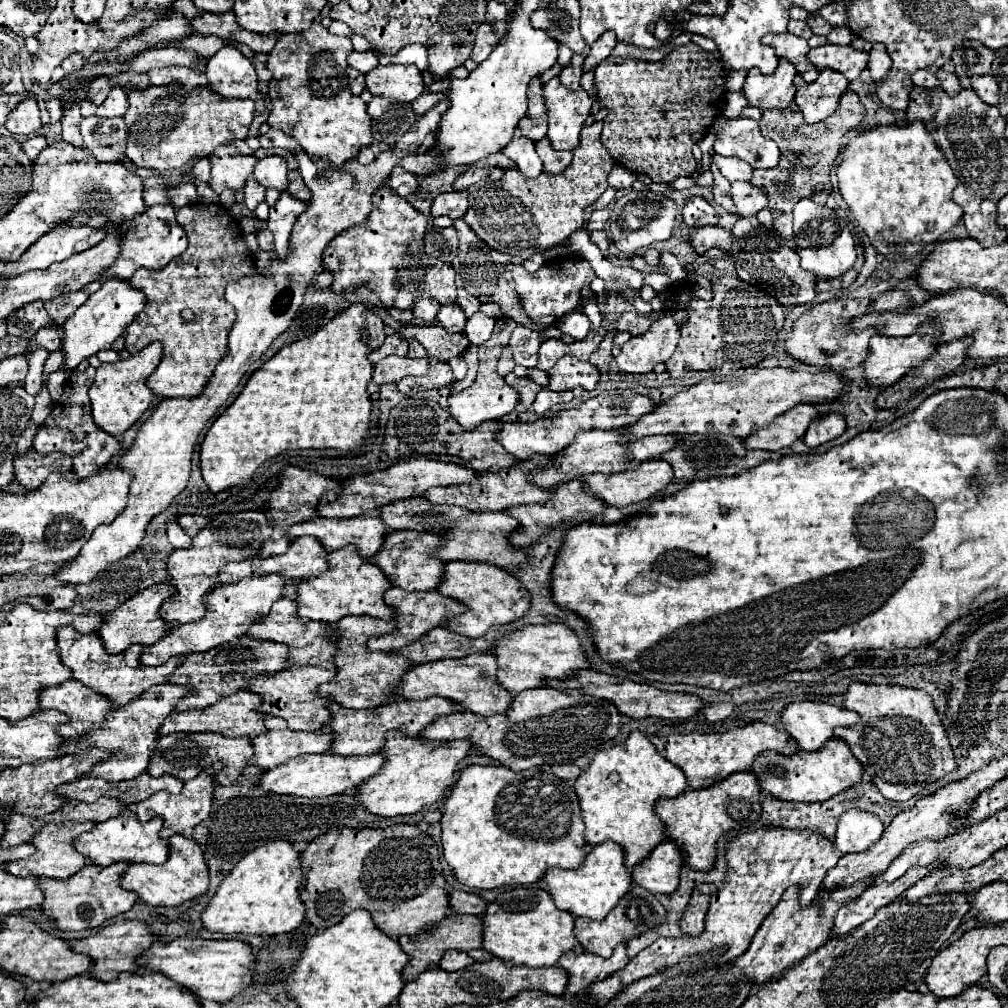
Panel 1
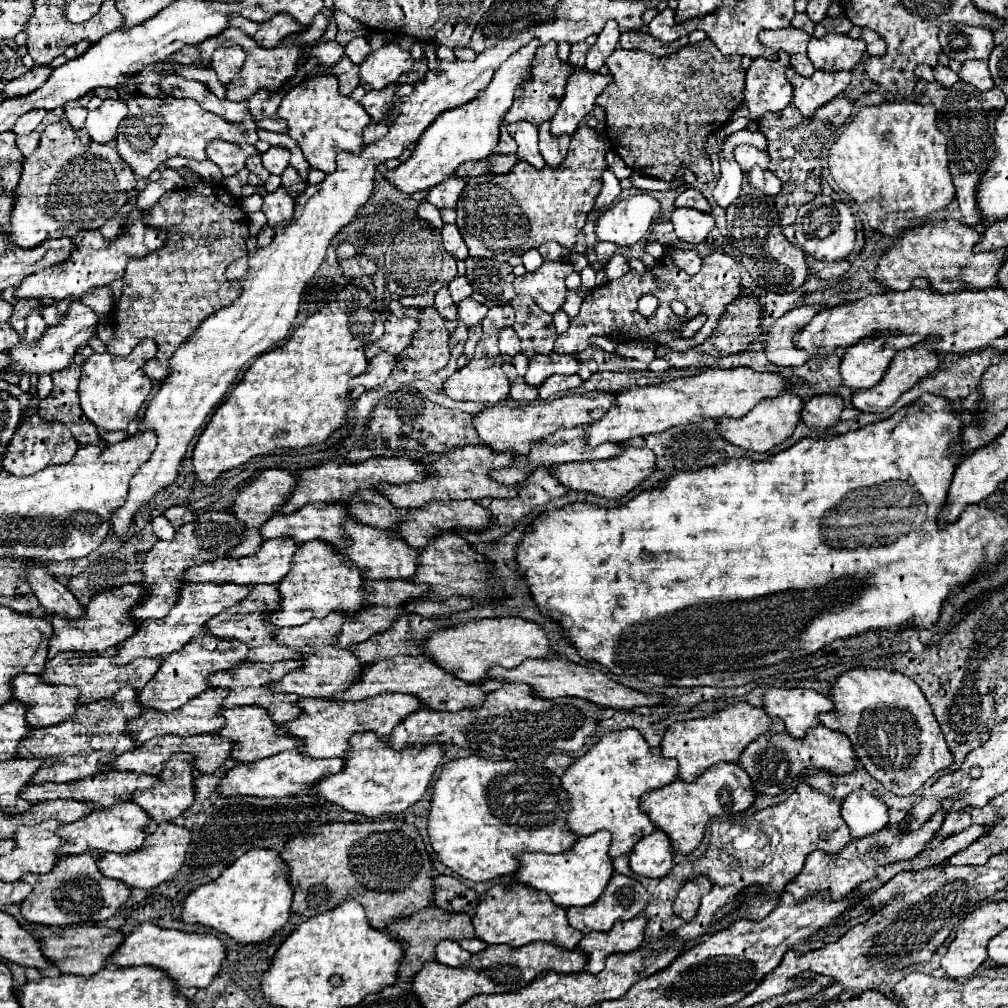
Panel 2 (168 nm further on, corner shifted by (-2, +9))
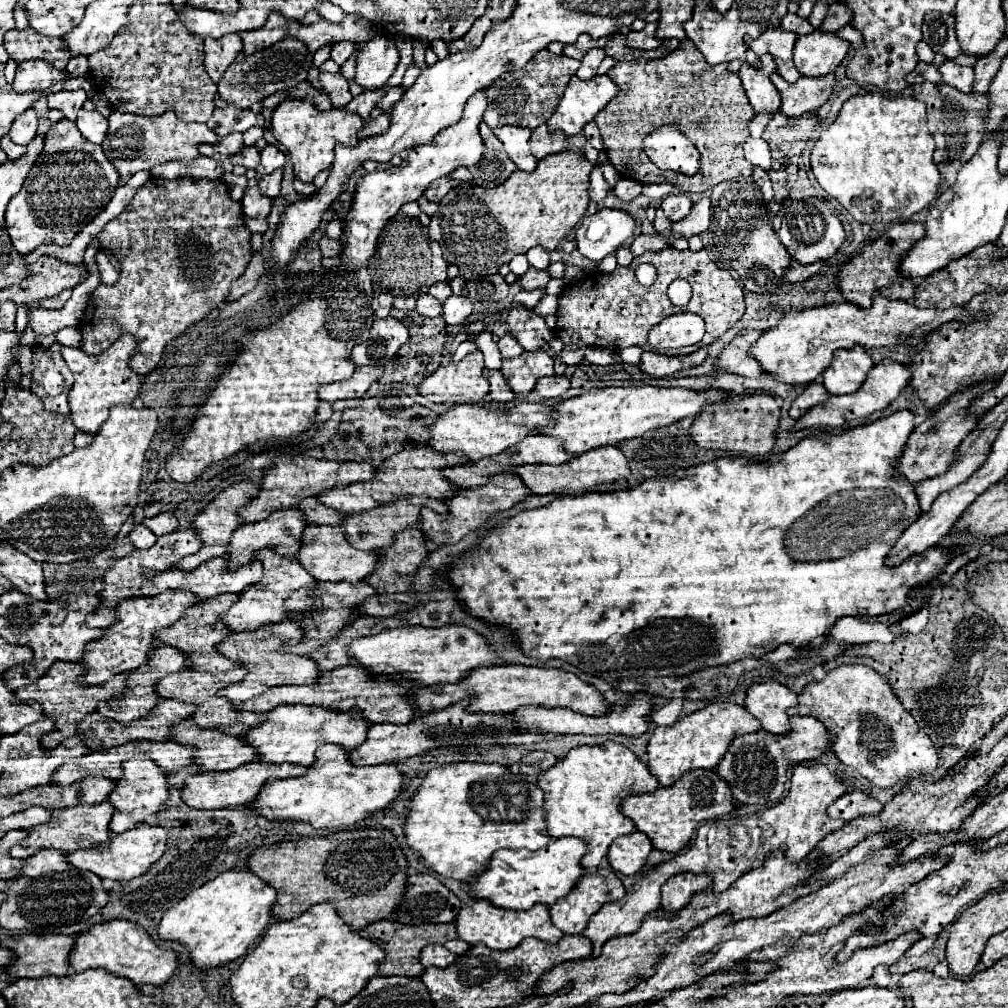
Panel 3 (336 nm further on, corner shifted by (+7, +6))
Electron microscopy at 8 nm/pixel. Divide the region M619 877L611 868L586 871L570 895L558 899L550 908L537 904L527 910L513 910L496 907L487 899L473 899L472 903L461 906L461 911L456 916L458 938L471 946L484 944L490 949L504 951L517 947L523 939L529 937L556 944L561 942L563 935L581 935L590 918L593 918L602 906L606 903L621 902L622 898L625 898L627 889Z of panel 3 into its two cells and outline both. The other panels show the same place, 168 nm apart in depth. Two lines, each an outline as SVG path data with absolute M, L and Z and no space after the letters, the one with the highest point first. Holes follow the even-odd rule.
M597 868L593 871L586 871L582 875L581 882L577 883L570 895L563 899L558 899L549 908L550 918L554 926L559 931L563 931L565 935L581 935L585 931L586 924L590 922L594 914L601 910L606 903L621 902L627 893L620 875L614 872L611 868Z
M473 899L472 903L461 906L456 916L458 938L469 945L484 944L495 950L508 950L517 947L523 939L535 937L539 941L556 944L561 942L563 931L559 931L552 923L549 908L544 905L533 905L527 910L513 910L505 907L496 907L487 899Z

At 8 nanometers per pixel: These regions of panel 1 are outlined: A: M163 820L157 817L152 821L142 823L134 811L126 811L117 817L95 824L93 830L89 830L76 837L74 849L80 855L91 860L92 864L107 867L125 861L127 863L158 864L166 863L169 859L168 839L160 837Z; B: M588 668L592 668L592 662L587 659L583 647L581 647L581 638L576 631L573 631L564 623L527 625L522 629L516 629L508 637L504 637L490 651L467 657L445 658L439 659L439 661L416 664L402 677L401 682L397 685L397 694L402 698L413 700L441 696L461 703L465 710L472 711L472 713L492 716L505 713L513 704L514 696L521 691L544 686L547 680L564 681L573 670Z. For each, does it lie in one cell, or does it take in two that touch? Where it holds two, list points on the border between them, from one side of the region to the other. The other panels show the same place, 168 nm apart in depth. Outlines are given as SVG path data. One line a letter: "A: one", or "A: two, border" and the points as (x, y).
A: one
B: two, border (489, 651), (495, 654), (497, 663), (496, 677), (498, 681), (514, 695)

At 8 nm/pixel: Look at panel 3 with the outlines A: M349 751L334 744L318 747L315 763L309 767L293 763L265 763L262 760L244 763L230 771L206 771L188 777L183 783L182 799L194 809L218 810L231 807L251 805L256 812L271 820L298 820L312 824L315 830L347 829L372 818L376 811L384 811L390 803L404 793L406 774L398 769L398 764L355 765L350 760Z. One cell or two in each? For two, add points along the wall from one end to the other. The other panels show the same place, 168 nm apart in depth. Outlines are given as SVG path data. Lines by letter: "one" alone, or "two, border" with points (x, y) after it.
A: two, border (309, 767), (305, 773), (296, 776), (289, 776), (287, 778), (272, 777), (251, 804)

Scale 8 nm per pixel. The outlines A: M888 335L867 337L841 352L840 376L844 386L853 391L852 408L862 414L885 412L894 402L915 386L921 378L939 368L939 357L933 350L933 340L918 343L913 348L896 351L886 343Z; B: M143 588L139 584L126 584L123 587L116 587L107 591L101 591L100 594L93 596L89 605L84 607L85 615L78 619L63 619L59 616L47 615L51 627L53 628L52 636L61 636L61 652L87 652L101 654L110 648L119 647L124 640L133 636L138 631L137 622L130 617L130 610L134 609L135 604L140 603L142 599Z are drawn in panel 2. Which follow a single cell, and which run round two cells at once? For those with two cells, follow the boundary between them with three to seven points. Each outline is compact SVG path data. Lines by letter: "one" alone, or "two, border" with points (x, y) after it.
A: two, border (896, 351), (882, 378), (873, 387), (853, 391)
B: one

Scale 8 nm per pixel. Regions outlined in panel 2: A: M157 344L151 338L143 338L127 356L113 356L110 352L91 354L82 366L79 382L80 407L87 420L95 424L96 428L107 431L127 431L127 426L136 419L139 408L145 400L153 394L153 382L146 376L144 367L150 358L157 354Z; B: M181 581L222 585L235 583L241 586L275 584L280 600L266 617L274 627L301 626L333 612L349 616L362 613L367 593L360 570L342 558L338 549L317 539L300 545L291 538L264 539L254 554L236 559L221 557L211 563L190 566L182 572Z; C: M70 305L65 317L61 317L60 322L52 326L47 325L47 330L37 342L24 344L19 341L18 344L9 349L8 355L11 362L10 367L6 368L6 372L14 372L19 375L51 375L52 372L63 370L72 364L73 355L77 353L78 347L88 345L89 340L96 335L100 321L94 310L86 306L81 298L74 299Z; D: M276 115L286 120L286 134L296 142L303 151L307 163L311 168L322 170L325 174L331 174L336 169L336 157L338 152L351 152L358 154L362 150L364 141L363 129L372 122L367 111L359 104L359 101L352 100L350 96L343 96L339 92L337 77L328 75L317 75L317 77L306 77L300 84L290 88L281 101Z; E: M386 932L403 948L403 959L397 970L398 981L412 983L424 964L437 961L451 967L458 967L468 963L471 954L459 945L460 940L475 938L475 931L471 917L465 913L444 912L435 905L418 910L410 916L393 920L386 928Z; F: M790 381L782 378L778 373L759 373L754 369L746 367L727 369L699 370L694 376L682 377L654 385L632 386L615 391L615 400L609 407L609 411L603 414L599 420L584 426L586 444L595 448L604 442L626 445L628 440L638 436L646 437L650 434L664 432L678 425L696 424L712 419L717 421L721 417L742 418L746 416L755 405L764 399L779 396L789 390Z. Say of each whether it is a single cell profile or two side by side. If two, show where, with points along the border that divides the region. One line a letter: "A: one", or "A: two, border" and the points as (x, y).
A: one
B: two, border (298, 545), (292, 555), (290, 568), (277, 585)
C: one
D: one
E: two, border (458, 942), (452, 939), (443, 939), (435, 947), (436, 960)
F: one

